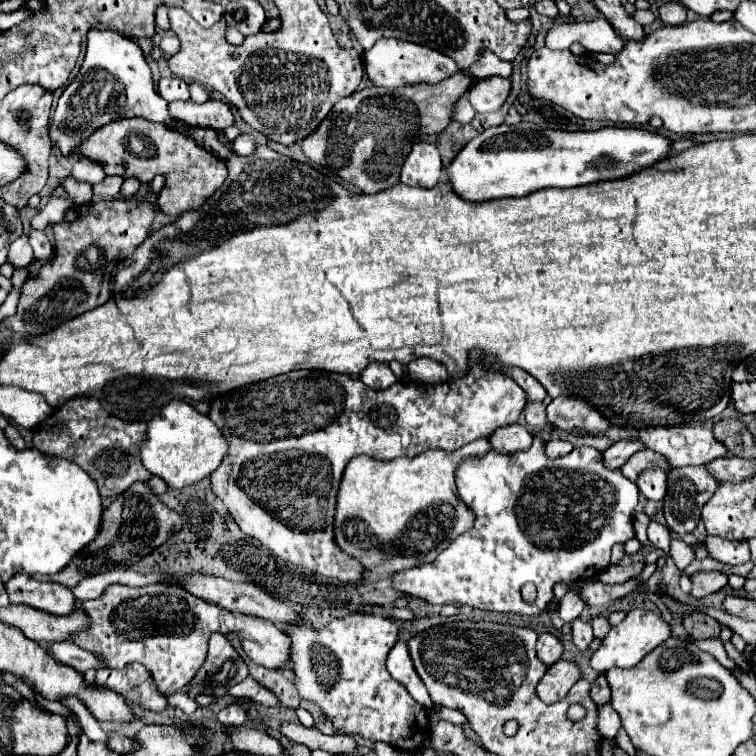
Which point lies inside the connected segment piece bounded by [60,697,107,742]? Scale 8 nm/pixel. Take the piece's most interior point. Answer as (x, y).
(90, 726)

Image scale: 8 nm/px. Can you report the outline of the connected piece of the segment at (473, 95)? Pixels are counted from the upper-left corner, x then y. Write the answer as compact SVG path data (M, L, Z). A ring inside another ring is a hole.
M490 76L490 78L478 80L478 84L470 88L468 100L476 112L486 114L486 112L500 110L508 94L510 94L510 80L500 76Z

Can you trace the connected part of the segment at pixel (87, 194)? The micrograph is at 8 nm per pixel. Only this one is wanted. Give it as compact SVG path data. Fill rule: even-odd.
M64 178L62 186L76 200L76 204L88 204L92 200L92 186L88 186L86 182L78 182L74 178Z

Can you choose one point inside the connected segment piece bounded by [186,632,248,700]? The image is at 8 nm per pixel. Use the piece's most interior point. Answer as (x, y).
(224, 668)

